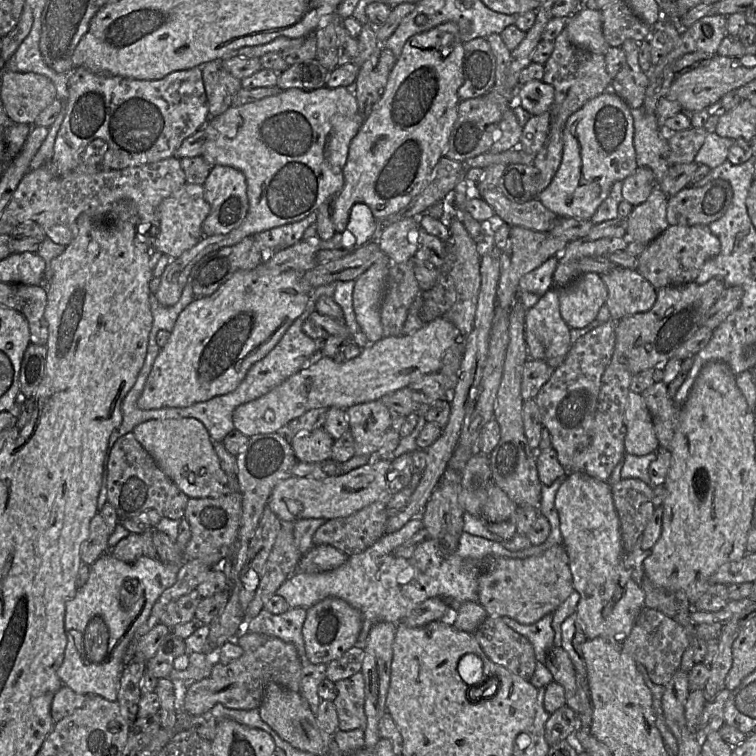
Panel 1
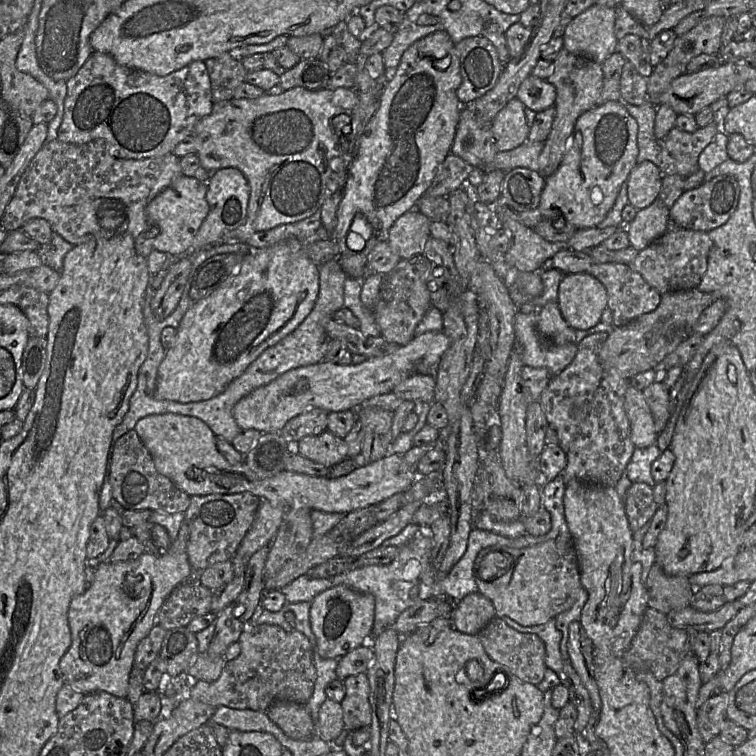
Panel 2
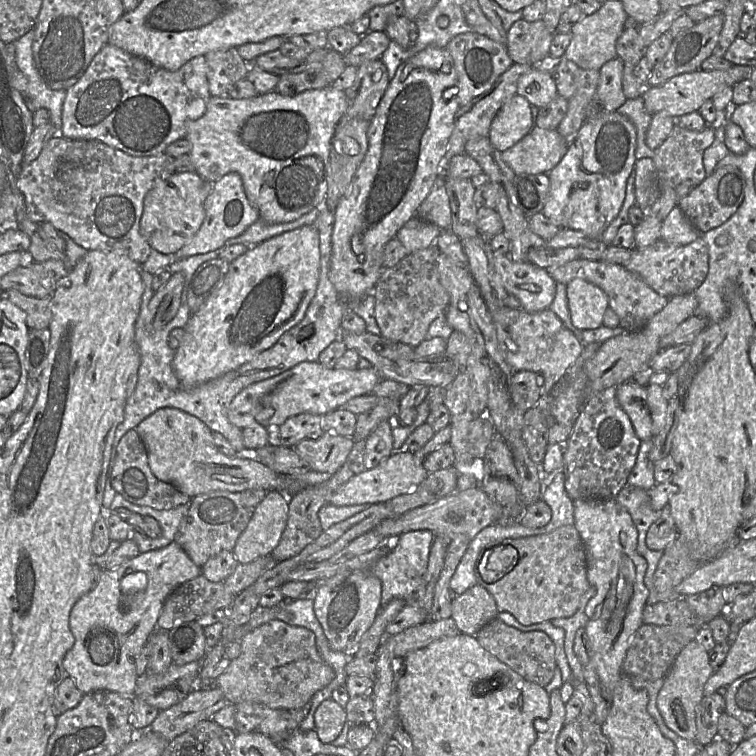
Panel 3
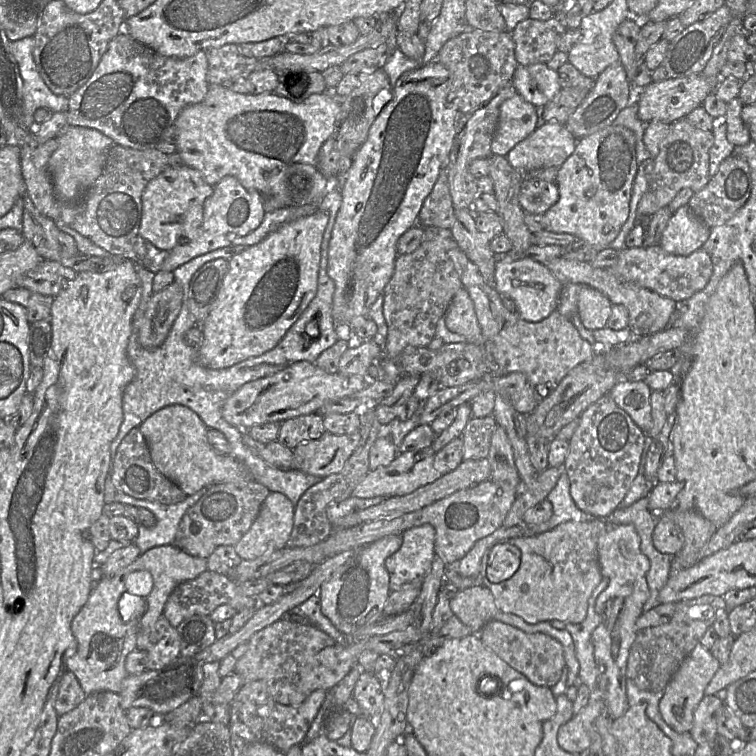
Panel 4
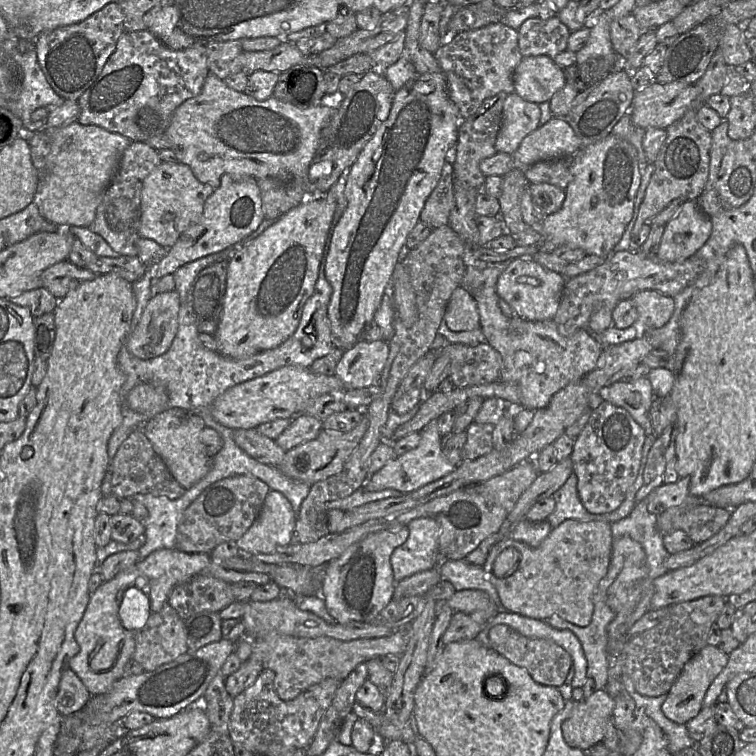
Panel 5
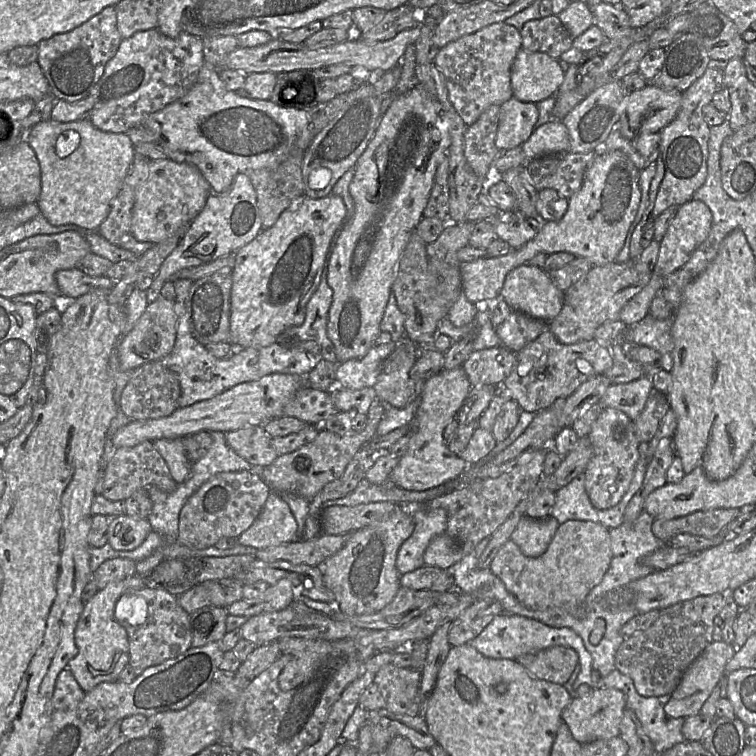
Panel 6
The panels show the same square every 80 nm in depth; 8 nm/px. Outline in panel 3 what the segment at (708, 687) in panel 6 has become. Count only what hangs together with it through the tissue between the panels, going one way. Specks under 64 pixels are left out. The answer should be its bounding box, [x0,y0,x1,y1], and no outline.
[657,641,714,741]

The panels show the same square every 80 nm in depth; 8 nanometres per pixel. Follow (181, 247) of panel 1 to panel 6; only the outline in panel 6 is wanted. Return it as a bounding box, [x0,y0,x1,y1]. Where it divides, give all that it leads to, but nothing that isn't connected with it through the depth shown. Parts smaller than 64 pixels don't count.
[131,159,212,244]

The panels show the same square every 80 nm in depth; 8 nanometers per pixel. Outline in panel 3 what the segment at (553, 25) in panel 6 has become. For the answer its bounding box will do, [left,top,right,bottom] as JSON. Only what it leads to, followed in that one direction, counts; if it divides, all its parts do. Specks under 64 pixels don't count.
[507,20,554,66]

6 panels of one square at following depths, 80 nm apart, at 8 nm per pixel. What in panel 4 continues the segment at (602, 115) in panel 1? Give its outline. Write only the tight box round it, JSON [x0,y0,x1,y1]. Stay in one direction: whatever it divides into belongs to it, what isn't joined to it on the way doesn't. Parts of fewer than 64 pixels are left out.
[544,125,638,250]

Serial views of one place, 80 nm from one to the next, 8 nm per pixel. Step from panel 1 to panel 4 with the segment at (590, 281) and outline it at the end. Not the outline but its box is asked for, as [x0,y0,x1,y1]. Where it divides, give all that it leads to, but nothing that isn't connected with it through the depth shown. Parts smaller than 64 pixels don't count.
[577,285,612,330]

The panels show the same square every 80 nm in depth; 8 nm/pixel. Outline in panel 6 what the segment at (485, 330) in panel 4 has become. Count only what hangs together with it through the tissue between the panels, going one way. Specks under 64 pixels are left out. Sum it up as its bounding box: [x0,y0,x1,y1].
[502,329,613,413]

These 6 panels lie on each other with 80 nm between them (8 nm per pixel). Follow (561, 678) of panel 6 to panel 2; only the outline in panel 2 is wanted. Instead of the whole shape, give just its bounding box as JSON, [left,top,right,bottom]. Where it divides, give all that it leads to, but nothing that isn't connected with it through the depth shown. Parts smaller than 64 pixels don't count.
[476,617,547,685]

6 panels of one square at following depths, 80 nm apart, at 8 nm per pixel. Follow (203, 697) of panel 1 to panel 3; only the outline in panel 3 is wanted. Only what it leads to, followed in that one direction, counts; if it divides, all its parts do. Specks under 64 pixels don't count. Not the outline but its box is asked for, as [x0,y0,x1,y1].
[201,619,335,709]

